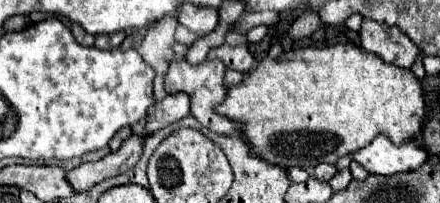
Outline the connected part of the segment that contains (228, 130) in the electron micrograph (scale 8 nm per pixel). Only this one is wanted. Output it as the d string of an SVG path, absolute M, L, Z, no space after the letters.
M171 60L163 86L165 86L167 94L185 92L191 98L191 116L195 116L203 128L209 128L217 134L233 136L233 134L241 134L241 126L215 112L215 106L221 104L225 100L225 94L227 94L227 88L223 86L223 74L225 74L225 64L217 62L217 60L205 60L197 66L189 64L187 60Z

